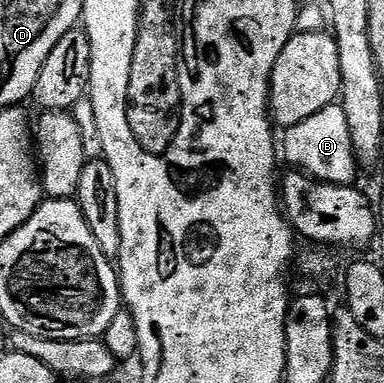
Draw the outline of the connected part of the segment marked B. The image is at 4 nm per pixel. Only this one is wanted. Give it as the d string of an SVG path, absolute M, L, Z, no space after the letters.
M335 102L315 113L300 124L289 127L282 138L282 156L295 169L300 169L320 181L337 183L340 186L353 185L357 180L358 163L350 140L349 121L344 107Z

